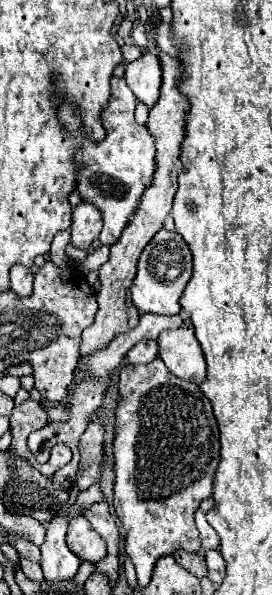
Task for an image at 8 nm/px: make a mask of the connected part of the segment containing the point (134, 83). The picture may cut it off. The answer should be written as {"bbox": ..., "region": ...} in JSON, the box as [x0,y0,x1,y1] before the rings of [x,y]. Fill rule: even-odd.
{"bbox":[126,52,162,108],"region":[[[144,52],[138,60],[126,64],[126,84],[134,92],[134,96],[152,108],[160,96],[162,70],[160,60],[154,52]]]}

